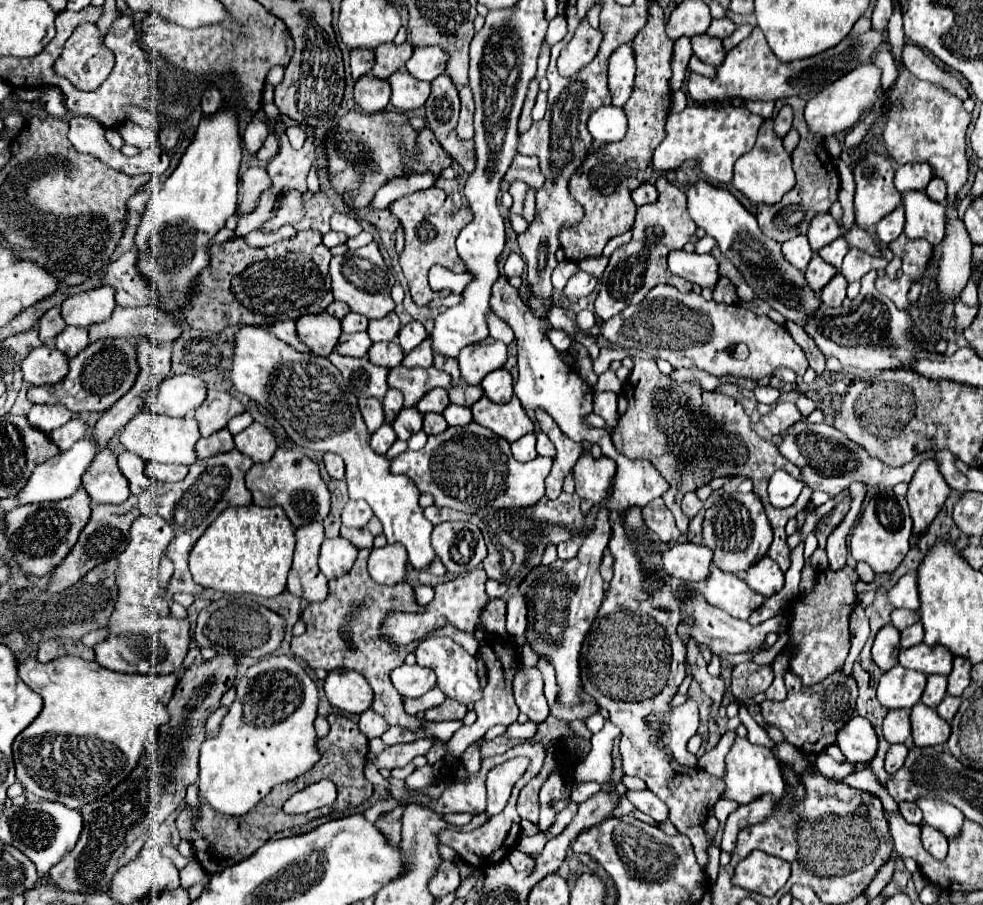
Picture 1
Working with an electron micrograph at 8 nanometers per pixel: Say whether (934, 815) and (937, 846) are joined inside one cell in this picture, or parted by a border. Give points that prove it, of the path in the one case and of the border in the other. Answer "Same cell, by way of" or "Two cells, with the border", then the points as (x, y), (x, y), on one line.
Two cells, with the border (923, 823), (930, 825), (933, 829), (937, 829), (937, 831), (943, 833), (943, 835), (947, 837), (948, 840)

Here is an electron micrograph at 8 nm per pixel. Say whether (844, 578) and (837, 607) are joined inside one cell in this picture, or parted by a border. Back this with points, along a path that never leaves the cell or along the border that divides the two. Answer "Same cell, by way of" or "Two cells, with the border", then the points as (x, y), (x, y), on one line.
Same cell, by way of (838, 593)

